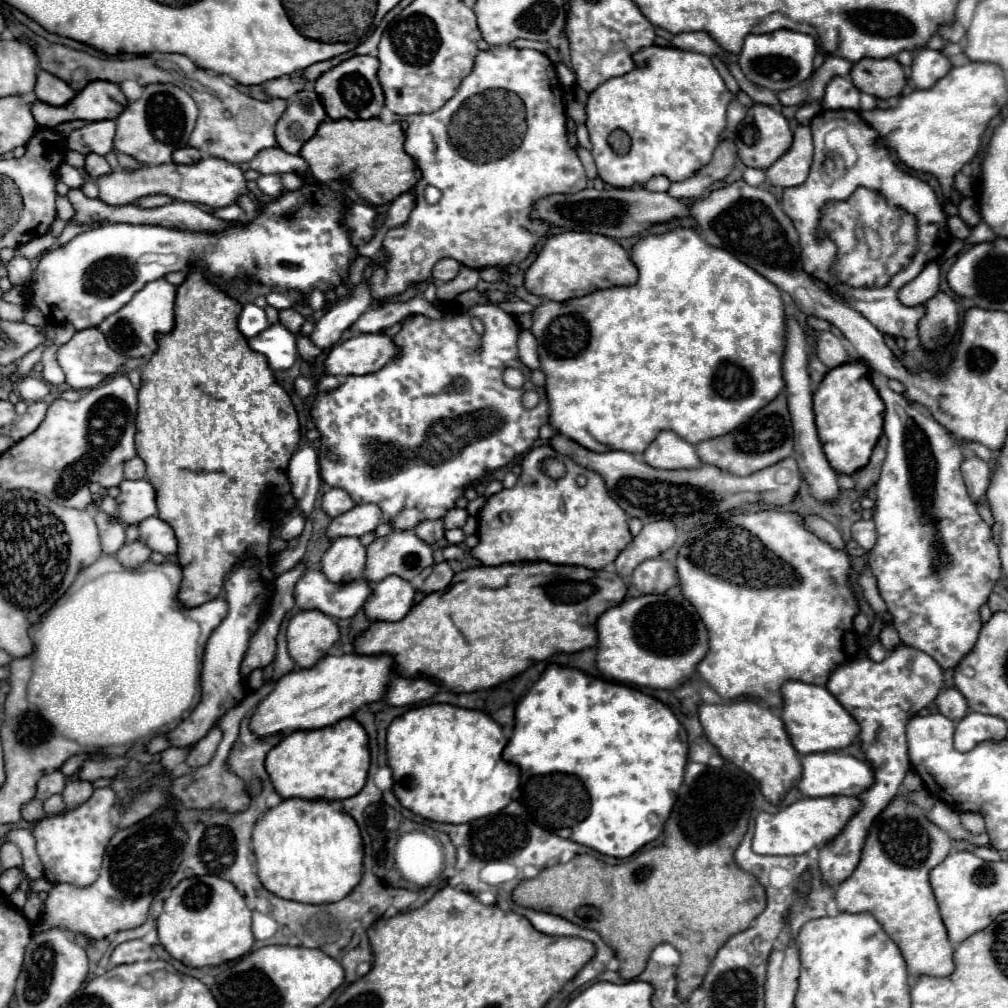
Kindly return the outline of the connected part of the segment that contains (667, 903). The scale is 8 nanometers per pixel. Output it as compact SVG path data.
M714 756L708 764L688 764L686 780L664 826L664 844L644 850L632 860L616 866L608 866L592 854L574 856L566 864L544 868L532 880L522 880L514 888L512 900L518 906L532 908L536 912L550 912L578 926L596 930L602 940L616 950L620 962L618 972L624 976L624 980L636 978L646 968L648 956L658 944L666 942L674 946L682 956L680 974L676 974L676 996L680 1000L688 1000L692 990L702 984L704 974L712 962L706 958L714 958L716 950L720 950L730 936L744 932L750 922L766 908L766 892L762 884L752 874L734 864L734 850L746 832L754 790L754 780L738 770L740 768L720 756Z

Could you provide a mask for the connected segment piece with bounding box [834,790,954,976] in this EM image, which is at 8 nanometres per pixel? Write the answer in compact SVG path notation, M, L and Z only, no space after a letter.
M926 790L898 794L872 822L856 870L838 884L834 896L842 912L870 912L898 944L908 972L914 976L950 976L954 970L954 946L946 936L928 882L930 868L952 850L950 836L926 818L934 802L936 798Z

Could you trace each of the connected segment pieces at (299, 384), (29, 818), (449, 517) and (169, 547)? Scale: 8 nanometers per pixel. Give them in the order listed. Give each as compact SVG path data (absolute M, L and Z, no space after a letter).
M300 376L298 380L296 380L296 392L298 392L298 396L300 398L306 398L306 396L310 396L312 394L312 390L314 390L314 384L312 384L312 380L308 380L306 376Z
M30 800L30 802L26 802L20 812L22 812L22 818L26 822L38 822L38 820L42 820L46 816L44 810L42 810L42 800Z
M452 508L446 516L444 516L444 528L450 530L450 528L462 528L464 522L468 518L468 510L464 508Z
M150 516L140 522L140 536L142 540L146 540L146 544L150 544L152 550L166 556L172 556L178 550L178 540L172 526L158 516Z

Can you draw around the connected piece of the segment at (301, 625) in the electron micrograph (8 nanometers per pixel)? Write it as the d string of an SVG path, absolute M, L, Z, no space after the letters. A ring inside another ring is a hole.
M300 610L288 628L288 652L300 668L312 668L340 638L334 618L320 610Z

